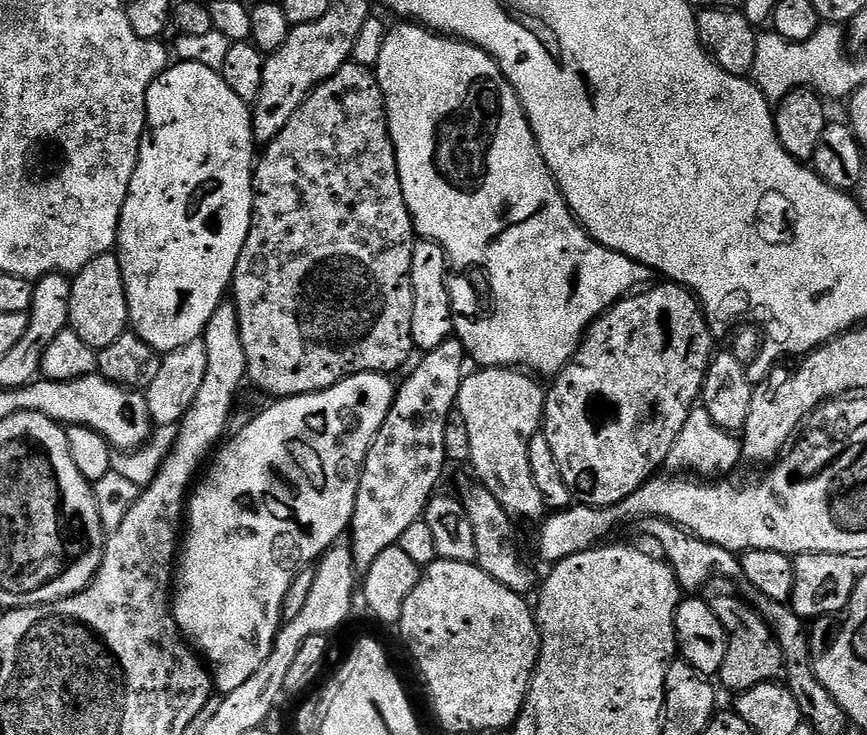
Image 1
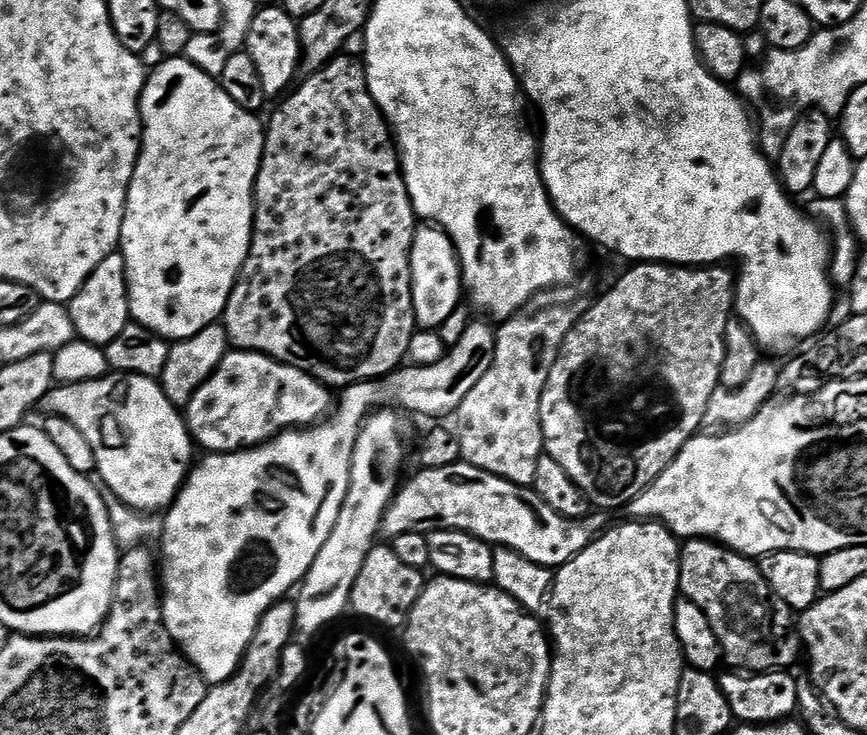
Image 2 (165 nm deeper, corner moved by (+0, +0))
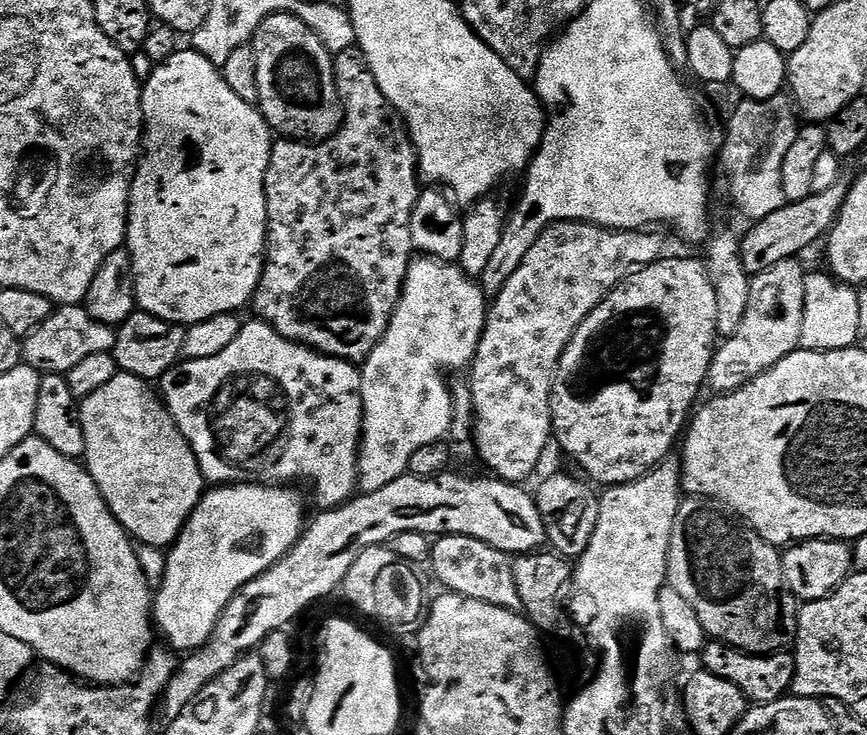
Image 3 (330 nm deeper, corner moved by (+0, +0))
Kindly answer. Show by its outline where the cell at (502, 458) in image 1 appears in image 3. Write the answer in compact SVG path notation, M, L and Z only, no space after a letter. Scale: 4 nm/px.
M565 220L557 222L541 233L540 237L530 246L526 258L514 270L514 274L508 276L506 286L495 293L488 310L488 320L484 323L484 337L480 340L480 345L476 350L476 359L470 368L470 383L473 396L473 410L476 416L474 445L476 452L480 455L480 460L489 468L493 477L507 480L510 484L523 485L524 480L531 481L533 472L538 466L538 460L541 457L542 450L546 447L548 439L552 434L552 383L556 380L556 371L560 365L562 354L570 342L570 338L582 326L582 322L589 314L599 306L602 301L610 295L627 276L636 271L637 268L644 268L647 264L653 264L654 261L661 259L665 255L664 240L659 236L656 230L637 230L634 232L617 232L615 228L600 228L597 224L578 224L575 220Z

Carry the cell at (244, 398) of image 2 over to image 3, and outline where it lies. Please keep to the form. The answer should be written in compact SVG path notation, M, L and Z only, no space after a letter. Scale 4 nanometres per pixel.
M255 322L245 323L240 329L238 338L222 350L222 354L214 354L214 358L198 358L184 360L171 368L159 381L158 388L169 414L174 418L184 440L190 442L194 454L198 458L198 466L202 470L205 481L212 486L225 484L271 484L273 486L288 486L292 480L309 480L312 492L316 495L317 509L341 508L357 495L360 482L360 437L364 434L364 402L362 400L361 369L353 361L323 356L312 348L305 348L292 340L282 338L269 324Z

